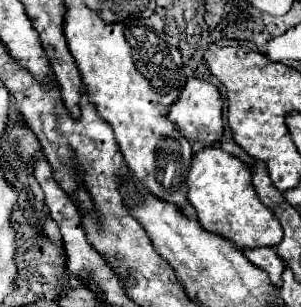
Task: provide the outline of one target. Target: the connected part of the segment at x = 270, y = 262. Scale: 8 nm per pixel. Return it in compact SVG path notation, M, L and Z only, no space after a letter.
M263 247L263 249L249 249L243 253L255 267L261 267L269 277L271 283L279 289L281 283L281 273L285 271L285 263L279 259L279 255L275 253L275 249L271 247Z

